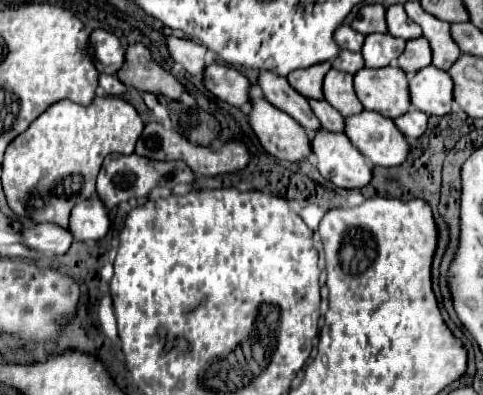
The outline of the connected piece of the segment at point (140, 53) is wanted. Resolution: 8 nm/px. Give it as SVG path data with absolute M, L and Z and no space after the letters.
M142 43L130 45L126 49L126 61L118 73L118 79L128 87L146 93L160 93L172 101L180 101L184 93L182 83L156 65L150 51Z

